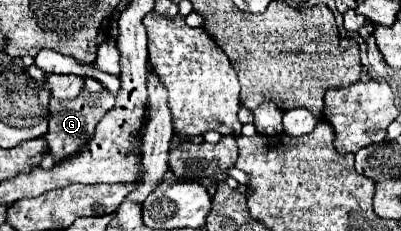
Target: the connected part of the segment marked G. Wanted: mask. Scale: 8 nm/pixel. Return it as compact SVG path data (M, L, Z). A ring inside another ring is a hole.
M88 79L84 87L84 95L78 95L72 101L60 101L60 99L50 99L50 129L46 133L46 141L50 147L50 153L56 163L70 159L78 151L82 151L88 141L94 135L94 129L98 121L114 107L114 95L110 95L98 81Z

